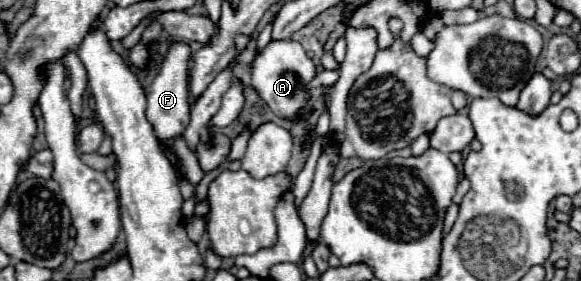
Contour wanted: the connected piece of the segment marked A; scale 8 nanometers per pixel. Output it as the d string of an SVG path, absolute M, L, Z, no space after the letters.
M271 40L261 52L255 54L251 64L251 86L259 92L261 100L281 118L295 118L303 108L307 90L305 84L315 76L315 64L295 40Z

